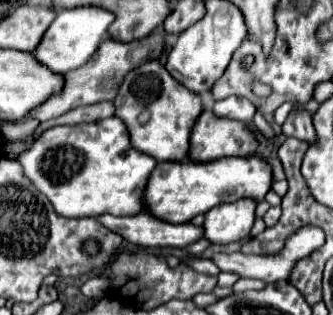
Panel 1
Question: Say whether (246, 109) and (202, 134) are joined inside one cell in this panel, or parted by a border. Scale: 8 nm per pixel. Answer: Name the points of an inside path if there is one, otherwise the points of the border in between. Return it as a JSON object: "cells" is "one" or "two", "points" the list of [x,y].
{"cells":"two","points":[[212,109],[212,111],[218,117],[230,118],[231,120],[238,120],[244,122],[246,125],[252,126]]}

